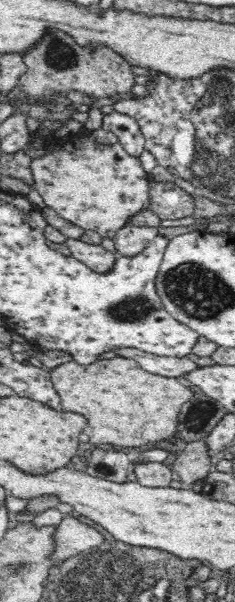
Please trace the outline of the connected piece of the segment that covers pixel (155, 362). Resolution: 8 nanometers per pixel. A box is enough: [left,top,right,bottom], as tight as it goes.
[109,348,197,380]

